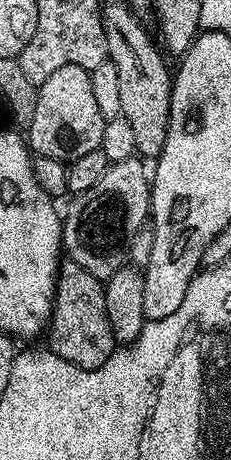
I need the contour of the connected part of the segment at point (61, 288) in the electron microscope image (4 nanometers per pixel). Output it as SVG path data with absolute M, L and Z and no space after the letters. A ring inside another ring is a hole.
M65 260L57 271L57 290L53 294L53 314L47 323L48 349L55 356L84 370L99 368L113 355L115 343L111 320L107 320L105 287L102 279L91 276L79 264Z

